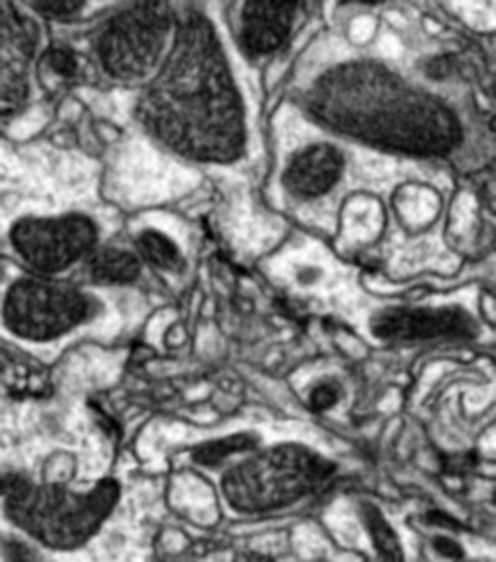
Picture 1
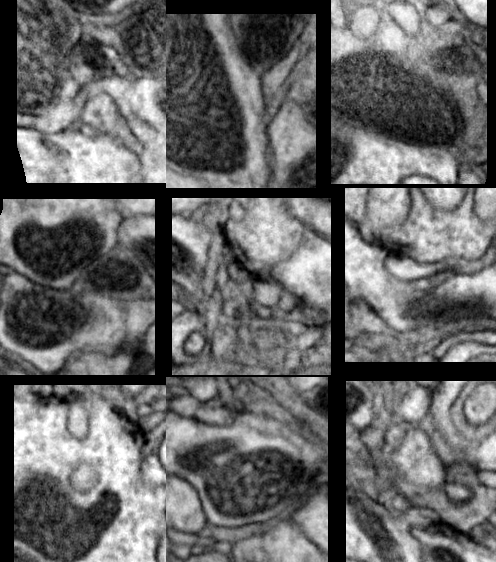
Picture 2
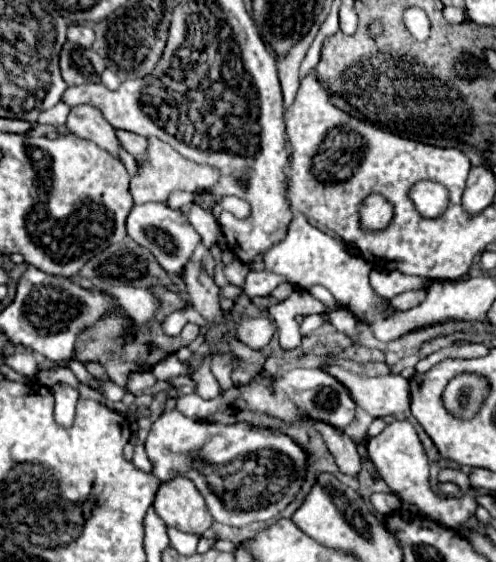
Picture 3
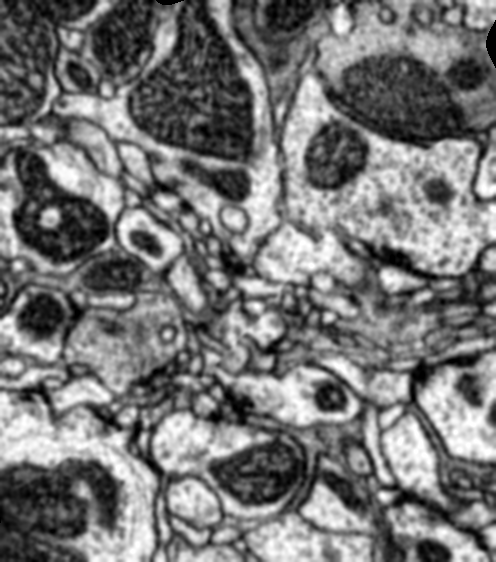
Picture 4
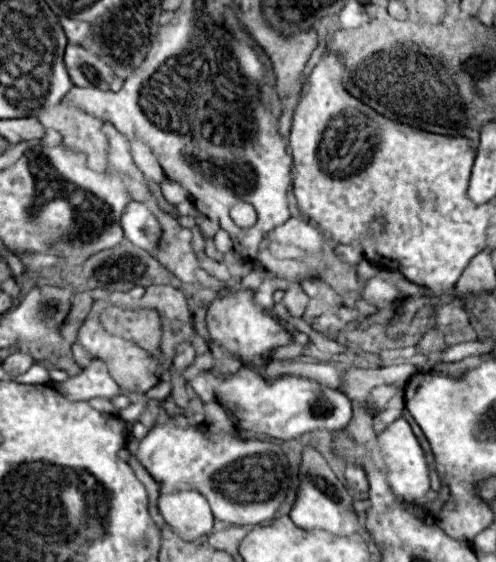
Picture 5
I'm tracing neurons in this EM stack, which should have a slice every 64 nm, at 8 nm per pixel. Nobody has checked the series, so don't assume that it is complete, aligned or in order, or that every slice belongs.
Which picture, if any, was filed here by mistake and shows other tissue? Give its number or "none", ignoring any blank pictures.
none

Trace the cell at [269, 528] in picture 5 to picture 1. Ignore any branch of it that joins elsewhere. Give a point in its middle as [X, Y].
[309, 542]

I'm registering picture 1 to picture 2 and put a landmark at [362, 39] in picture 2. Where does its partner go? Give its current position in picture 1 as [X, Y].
[359, 46]

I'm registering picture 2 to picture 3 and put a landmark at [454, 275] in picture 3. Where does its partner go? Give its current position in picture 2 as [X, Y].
[468, 262]

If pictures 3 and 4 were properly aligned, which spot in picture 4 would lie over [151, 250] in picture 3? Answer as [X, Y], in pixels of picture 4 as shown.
[143, 256]

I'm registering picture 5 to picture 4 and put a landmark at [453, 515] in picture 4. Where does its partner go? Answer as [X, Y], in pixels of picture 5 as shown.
[445, 521]

